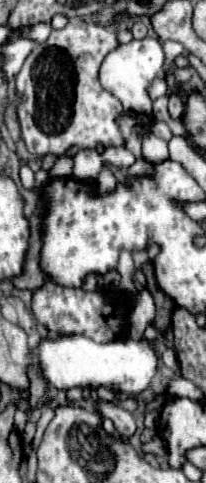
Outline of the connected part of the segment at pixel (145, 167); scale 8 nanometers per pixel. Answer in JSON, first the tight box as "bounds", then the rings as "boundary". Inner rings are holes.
{"bounds":[127,152,153,176],"boundary":[[[135,152],[135,154],[137,154],[137,162],[127,170],[127,176],[149,176],[149,174],[153,174],[153,166],[147,160],[143,160],[141,152]]]}

